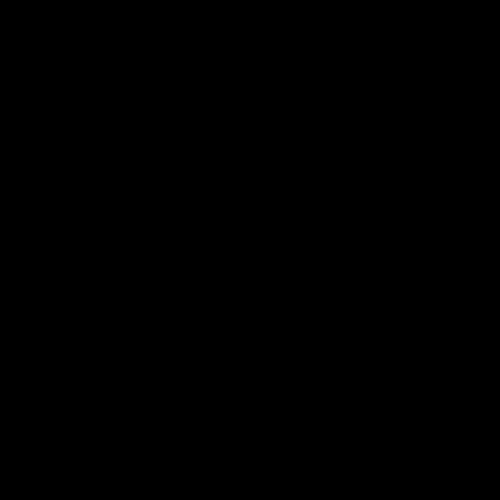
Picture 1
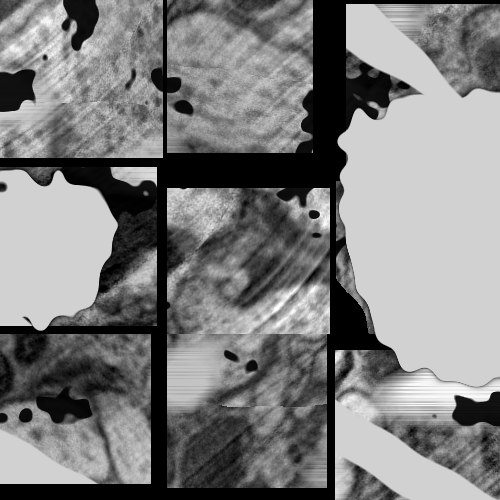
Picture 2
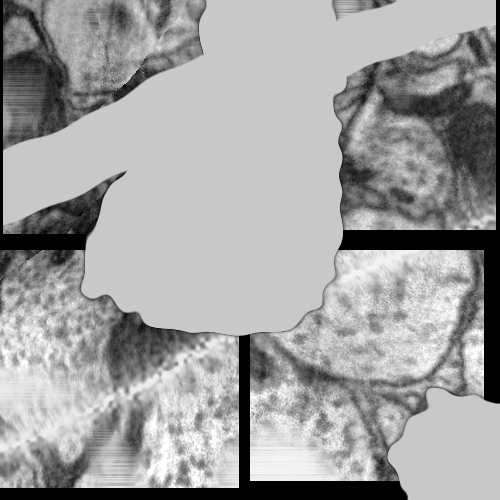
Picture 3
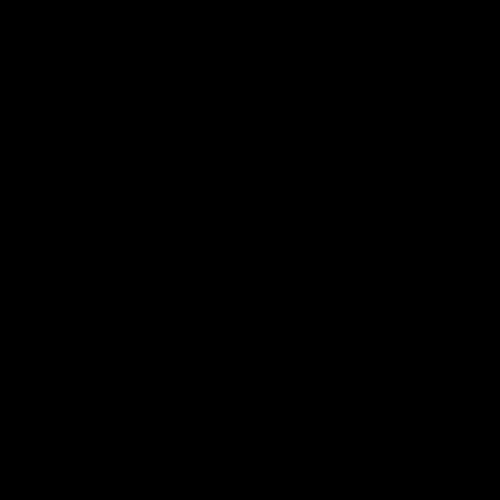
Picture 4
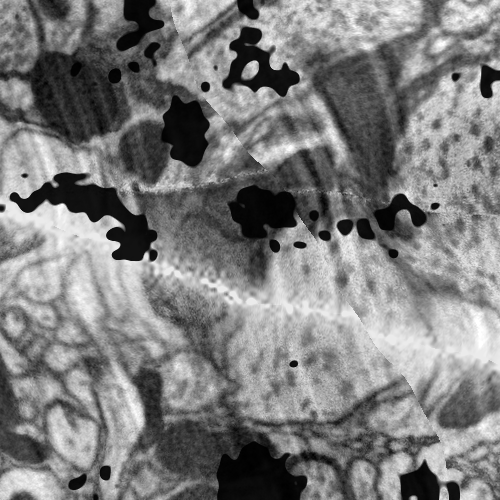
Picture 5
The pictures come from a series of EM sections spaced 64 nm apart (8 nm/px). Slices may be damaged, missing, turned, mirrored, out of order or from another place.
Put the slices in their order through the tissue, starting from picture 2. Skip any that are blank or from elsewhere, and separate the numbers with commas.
2, 3, 5

